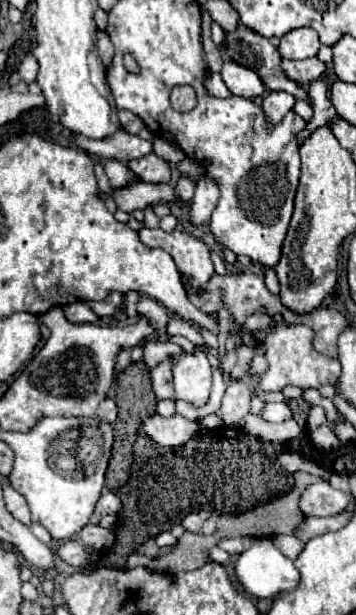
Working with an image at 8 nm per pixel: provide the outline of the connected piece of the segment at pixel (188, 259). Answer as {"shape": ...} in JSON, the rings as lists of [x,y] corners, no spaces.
{"shape":[[[142,228],[140,240],[150,248],[166,250],[174,258],[180,272],[184,272],[184,276],[188,276],[196,288],[206,284],[206,280],[210,280],[210,276],[214,274],[208,246],[202,240],[190,236],[188,232]]]}

